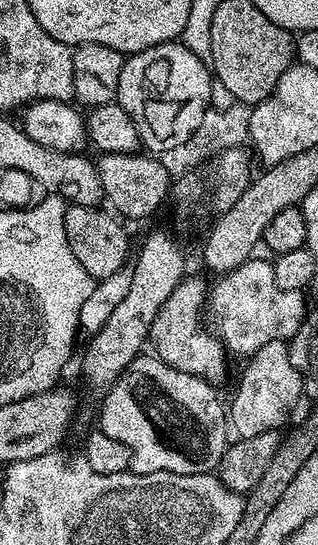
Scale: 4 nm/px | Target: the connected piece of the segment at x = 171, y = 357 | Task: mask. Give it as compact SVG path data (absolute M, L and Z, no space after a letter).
M186 276L175 287L175 291L171 291L171 296L167 299L167 303L163 303L159 315L155 315L151 345L157 348L154 349L156 356L171 367L202 377L204 381L218 383L217 381L224 379L225 372L229 369L230 358L227 356L225 346L203 324L203 310L206 305L207 281L205 285L201 277Z

